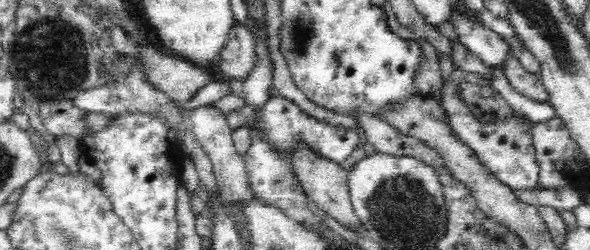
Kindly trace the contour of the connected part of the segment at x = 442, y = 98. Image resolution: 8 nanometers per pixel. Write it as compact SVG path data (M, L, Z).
M460 68L441 81L441 86L431 97L443 111L446 125L448 125L454 139L464 147L467 147L475 156L479 164L491 173L497 181L515 190L533 190L538 185L540 168L536 161L536 152L532 145L531 135L526 131L522 121L501 121L493 125L485 125L478 121L469 111L455 98L453 89L461 81L471 81L489 85L489 78L479 73L465 72Z

